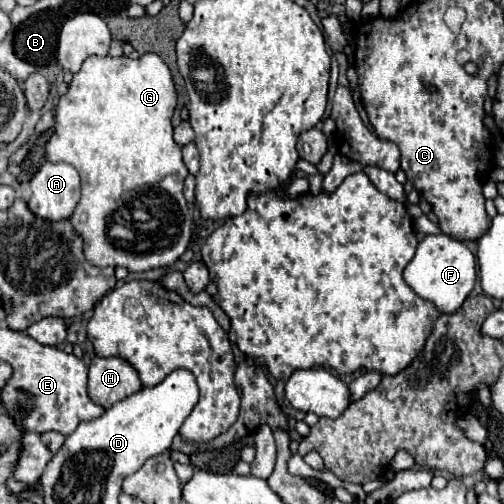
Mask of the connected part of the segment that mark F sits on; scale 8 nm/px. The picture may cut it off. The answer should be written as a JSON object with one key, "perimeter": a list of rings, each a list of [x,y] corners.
{"perimeter":[[[446,234],[426,236],[408,266],[404,268],[404,282],[424,300],[432,302],[440,312],[458,312],[476,284],[476,258],[466,244],[448,238]]]}

